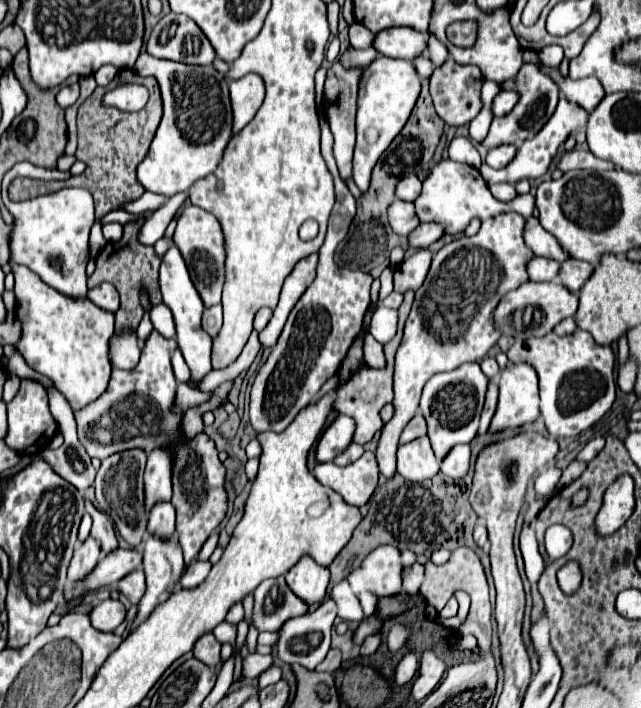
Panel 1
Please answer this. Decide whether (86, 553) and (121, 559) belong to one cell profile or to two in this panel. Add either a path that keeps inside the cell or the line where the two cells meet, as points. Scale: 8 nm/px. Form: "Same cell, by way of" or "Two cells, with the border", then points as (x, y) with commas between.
Two cells, with the border (68, 586), (78, 585), (79, 582), (85, 580), (103, 556)

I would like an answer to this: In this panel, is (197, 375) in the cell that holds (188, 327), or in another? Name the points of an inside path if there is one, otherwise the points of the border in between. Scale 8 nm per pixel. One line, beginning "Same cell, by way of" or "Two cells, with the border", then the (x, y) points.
Same cell, by way of (189, 351)

